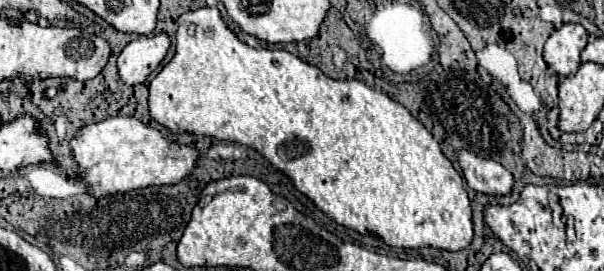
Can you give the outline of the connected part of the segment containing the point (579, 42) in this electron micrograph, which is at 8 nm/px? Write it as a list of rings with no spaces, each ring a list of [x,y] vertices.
[[[563,24],[547,40],[543,58],[559,76],[573,76],[581,64],[579,52],[587,44],[587,30],[581,24]]]

